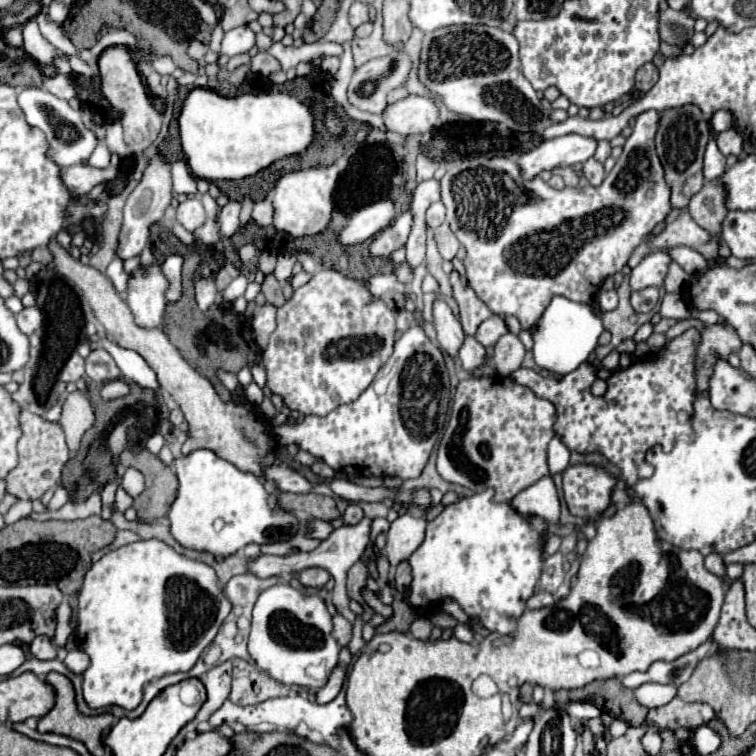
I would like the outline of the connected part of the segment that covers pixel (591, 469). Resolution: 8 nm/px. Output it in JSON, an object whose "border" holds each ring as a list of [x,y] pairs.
{"border":[[[584,464],[568,466],[564,470],[564,498],[566,498],[568,510],[574,516],[598,518],[610,506],[610,492],[612,492],[614,484],[616,484],[616,480],[612,476],[608,476],[600,466],[584,466]]]}

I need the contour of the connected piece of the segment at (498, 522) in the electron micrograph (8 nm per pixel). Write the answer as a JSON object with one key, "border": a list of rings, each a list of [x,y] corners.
{"border":[[[486,490],[482,494],[460,498],[428,522],[424,542],[408,558],[414,576],[408,590],[408,600],[414,606],[416,614],[426,616],[442,598],[454,598],[470,618],[480,618],[484,628],[490,632],[512,634],[516,630],[516,618],[526,610],[526,600],[534,594],[534,586],[542,572],[542,544],[548,532],[548,522],[540,516],[526,518],[508,502],[494,502],[492,496],[494,490]]]}

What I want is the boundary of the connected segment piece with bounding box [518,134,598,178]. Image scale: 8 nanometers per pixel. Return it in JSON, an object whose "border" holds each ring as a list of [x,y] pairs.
{"border":[[[566,134],[560,138],[544,140],[538,148],[520,156],[518,164],[524,172],[524,178],[534,178],[542,170],[554,170],[558,166],[574,166],[586,162],[594,156],[598,142],[580,134]]]}

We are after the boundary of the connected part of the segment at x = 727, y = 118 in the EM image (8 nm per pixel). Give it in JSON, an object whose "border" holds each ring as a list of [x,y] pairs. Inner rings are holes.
{"border":[[[719,110],[713,114],[712,120],[710,120],[710,126],[712,126],[712,130],[716,134],[718,132],[724,132],[724,130],[728,130],[728,128],[734,126],[734,116],[726,110]]]}

